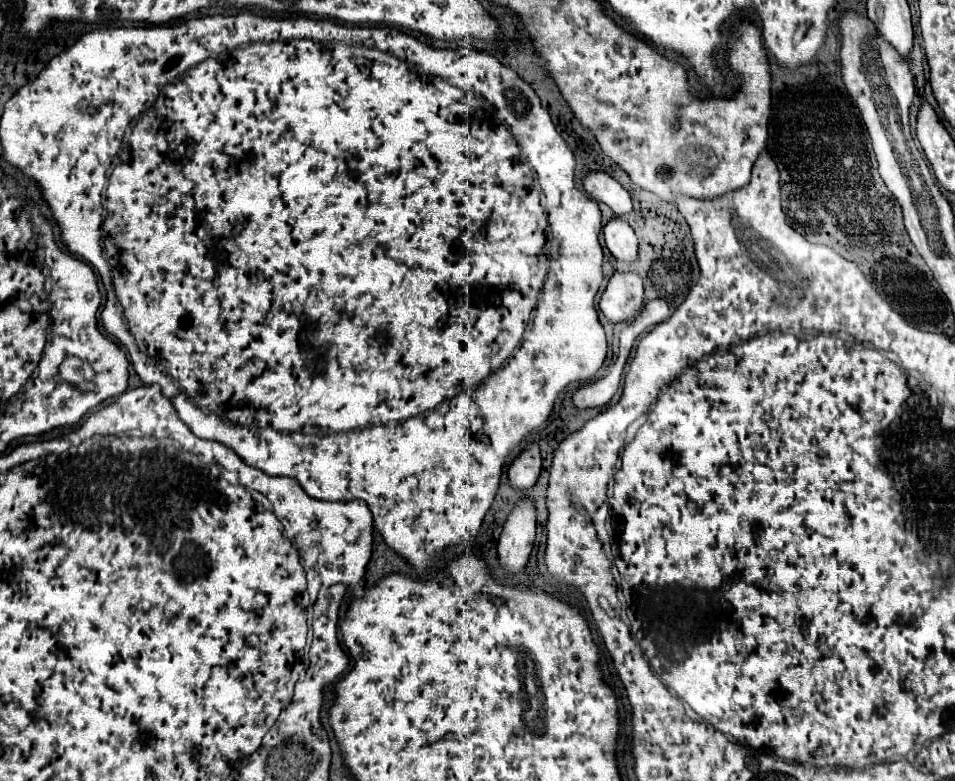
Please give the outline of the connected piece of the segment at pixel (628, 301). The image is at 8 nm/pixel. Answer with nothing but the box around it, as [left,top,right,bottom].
[598,270,642,324]

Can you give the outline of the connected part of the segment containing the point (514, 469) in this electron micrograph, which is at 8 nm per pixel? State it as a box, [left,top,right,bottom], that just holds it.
[508,444,540,488]

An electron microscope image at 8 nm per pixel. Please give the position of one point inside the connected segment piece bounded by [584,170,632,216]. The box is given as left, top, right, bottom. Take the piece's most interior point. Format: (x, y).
(601, 186)

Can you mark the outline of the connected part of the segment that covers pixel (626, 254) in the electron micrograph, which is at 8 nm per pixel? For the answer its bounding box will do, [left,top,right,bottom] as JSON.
[604,218,638,262]

